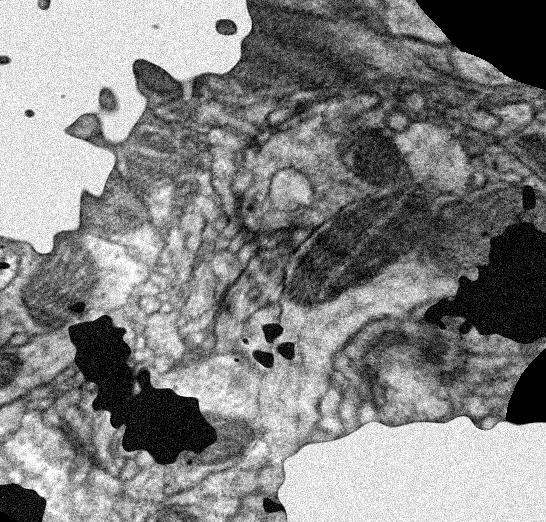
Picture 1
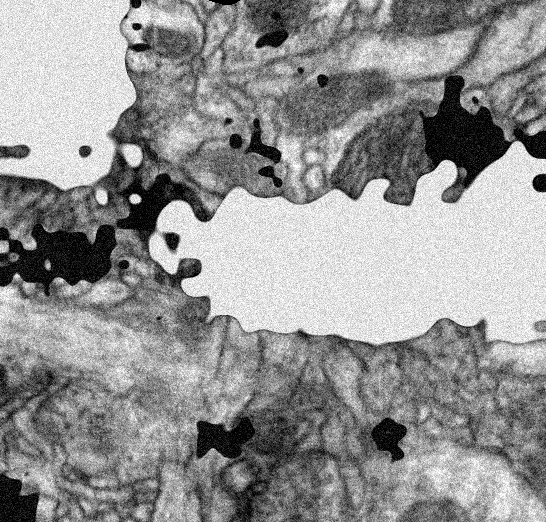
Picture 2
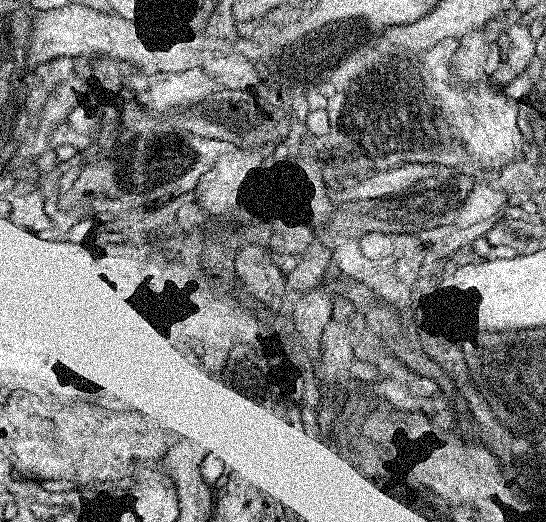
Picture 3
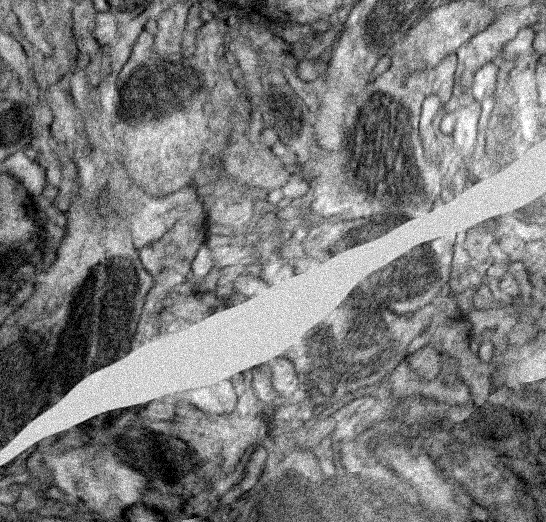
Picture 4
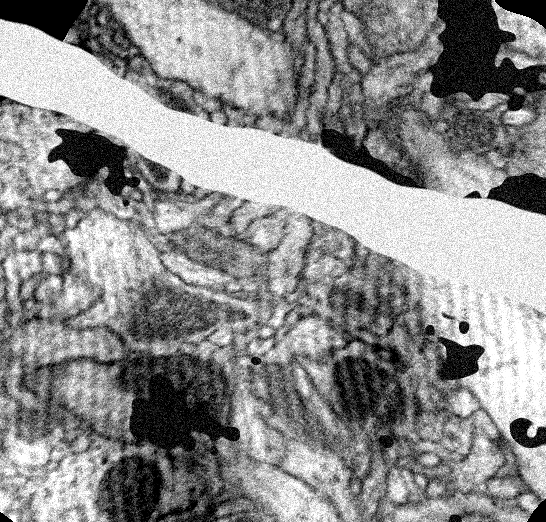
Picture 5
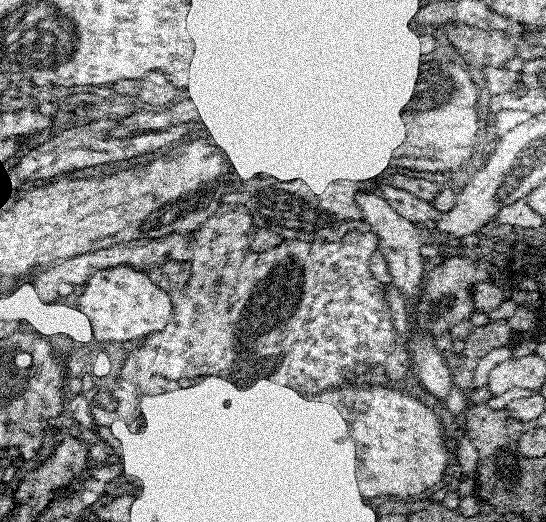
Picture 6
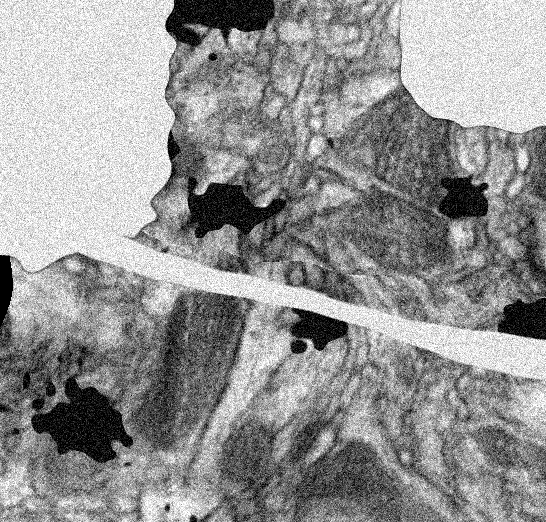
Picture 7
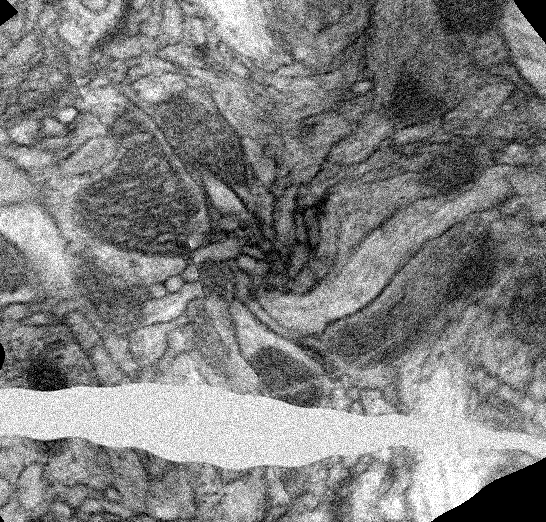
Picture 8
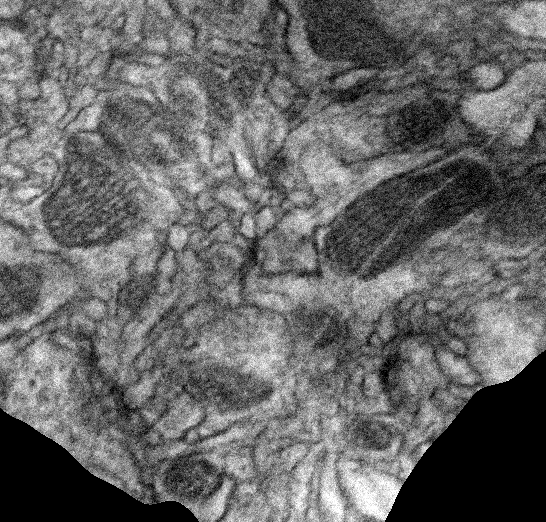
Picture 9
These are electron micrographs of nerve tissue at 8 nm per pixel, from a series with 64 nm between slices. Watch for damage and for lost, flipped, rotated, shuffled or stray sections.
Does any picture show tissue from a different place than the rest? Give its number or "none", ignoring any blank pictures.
6

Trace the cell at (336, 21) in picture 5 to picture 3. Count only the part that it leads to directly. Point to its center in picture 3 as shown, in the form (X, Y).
(368, 347)

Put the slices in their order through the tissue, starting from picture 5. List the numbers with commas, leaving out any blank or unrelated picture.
5, 3, 2, 8, 7, 9, 4, 1

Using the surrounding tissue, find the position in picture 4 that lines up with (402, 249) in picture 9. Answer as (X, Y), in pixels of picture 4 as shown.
(81, 299)

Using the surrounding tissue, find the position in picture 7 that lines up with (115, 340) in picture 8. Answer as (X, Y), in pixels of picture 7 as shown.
(309, 56)

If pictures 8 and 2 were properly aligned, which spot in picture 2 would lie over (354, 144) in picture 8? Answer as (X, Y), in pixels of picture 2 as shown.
(354, 381)

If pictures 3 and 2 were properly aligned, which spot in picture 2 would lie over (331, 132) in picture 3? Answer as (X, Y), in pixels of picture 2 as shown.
(324, 185)

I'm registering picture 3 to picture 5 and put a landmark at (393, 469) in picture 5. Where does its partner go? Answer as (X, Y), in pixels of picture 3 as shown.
(98, 136)

